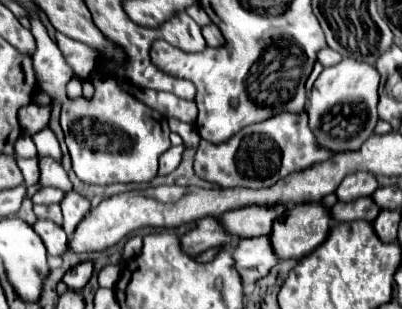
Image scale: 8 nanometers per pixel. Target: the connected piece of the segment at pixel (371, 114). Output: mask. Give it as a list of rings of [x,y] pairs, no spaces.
[[[343,58],[339,64],[325,68],[315,80],[315,86],[307,102],[309,126],[317,136],[317,140],[323,146],[329,146],[333,152],[359,148],[373,134],[373,128],[379,120],[377,88],[379,88],[379,72],[371,64]]]

